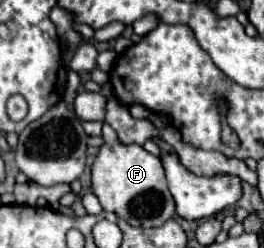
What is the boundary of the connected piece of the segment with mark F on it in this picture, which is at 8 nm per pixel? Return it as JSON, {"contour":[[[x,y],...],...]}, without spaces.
{"contour":[[[103,122],[103,134],[101,136],[105,140],[105,144],[99,148],[99,154],[97,154],[95,162],[93,162],[91,174],[93,174],[93,194],[99,198],[103,210],[105,212],[115,212],[119,218],[127,220],[131,226],[145,226],[145,228],[161,226],[169,218],[173,218],[175,216],[175,202],[173,202],[173,198],[171,198],[171,194],[167,190],[161,158],[149,154],[139,144],[129,144],[129,146],[119,144],[115,130],[107,122]]]}

